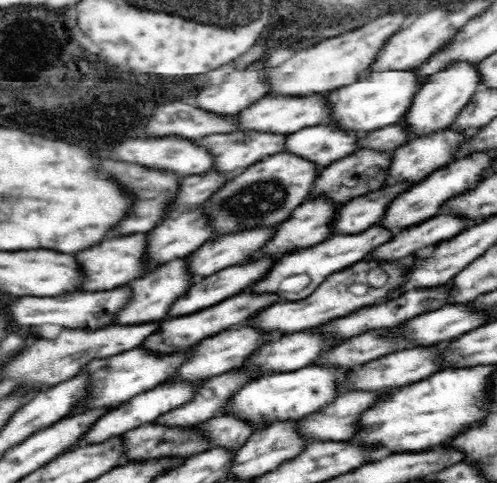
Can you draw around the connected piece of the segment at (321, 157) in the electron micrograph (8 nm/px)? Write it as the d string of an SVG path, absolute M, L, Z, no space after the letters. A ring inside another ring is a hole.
M324 123L285 135L285 152L301 156L304 160L317 164L317 170L322 170L356 152L355 144L359 136L356 133L344 133Z

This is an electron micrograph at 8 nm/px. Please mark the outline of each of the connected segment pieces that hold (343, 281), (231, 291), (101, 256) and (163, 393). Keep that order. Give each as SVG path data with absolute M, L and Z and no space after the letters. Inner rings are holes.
M374 260L356 262L354 266L326 278L308 298L302 298L296 302L284 302L284 304L276 302L276 304L256 312L254 318L248 320L248 325L262 331L262 333L274 336L314 330L322 324L328 324L334 318L344 318L360 308L368 308L372 307L372 304L378 304L383 298L382 294L386 294L388 286L398 286L398 282L402 282L402 266L374 262ZM372 268L384 268L388 274L388 282L382 288L378 288L378 292L372 292L372 288L368 286L368 280L366 280L368 270L372 270Z
M258 260L244 266L230 266L212 276L202 278L200 282L194 282L188 292L170 306L168 316L202 310L202 306L212 306L222 298L236 295L236 292L260 280L270 270L270 262L272 260Z
M144 233L128 234L128 236L114 238L114 240L104 240L102 244L98 244L94 248L76 252L74 258L78 260L80 270L84 274L84 284L80 286L80 290L90 290L90 292L112 290L120 284L126 284L126 282L132 282L132 280L144 276L142 274L142 254L144 254L144 246L146 246L144 238L146 238Z
M175 381L174 383L164 383L158 387L133 396L128 402L119 403L113 409L103 414L93 427L90 427L79 440L80 444L100 444L110 440L112 436L121 436L128 430L138 428L140 425L152 423L155 418L161 414L166 414L169 410L187 403L195 393L195 390L204 381L195 381L184 383L184 381Z

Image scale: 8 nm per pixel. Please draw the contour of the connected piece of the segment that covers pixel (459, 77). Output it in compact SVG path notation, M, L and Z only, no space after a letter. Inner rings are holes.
M457 62L449 65L441 73L430 77L427 83L421 84L417 93L411 98L411 105L404 111L403 118L398 123L403 124L409 136L414 139L449 128L480 84L481 78L475 64Z

